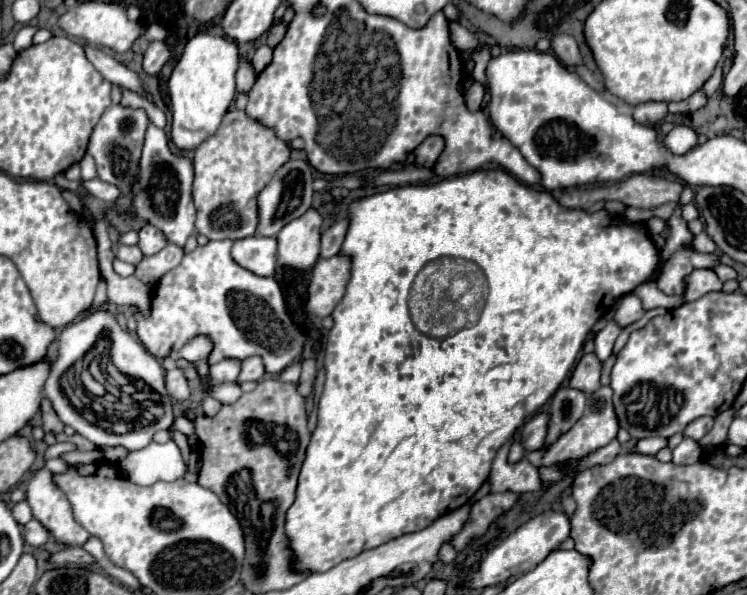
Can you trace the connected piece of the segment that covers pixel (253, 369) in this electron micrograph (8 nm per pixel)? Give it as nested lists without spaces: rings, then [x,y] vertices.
[[[252,356],[248,360],[242,362],[242,370],[240,370],[240,376],[238,376],[238,384],[242,382],[250,382],[250,380],[262,380],[264,378],[264,366],[262,366],[262,360],[258,356]]]

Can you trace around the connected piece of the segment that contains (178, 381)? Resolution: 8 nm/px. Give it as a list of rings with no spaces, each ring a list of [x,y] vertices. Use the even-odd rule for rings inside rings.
[[[180,368],[176,370],[168,370],[166,372],[166,388],[170,392],[170,396],[174,400],[186,400],[190,396],[190,388],[188,388],[188,382],[186,382],[186,376]]]

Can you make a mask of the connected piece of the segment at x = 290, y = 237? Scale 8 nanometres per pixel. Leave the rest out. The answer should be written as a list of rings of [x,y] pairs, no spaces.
[[[308,208],[304,216],[288,222],[278,234],[278,264],[310,270],[320,254],[322,222],[316,208]]]

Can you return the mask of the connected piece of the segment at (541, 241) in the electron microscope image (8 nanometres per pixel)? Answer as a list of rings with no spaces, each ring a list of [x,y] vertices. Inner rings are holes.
[[[504,170],[472,172],[434,184],[400,186],[350,204],[350,228],[342,244],[342,254],[352,256],[352,274],[344,298],[332,312],[334,326],[330,330],[324,360],[326,384],[318,404],[318,426],[312,432],[308,452],[298,476],[296,500],[292,508],[288,508],[284,526],[292,548],[292,568],[296,568],[296,572],[300,574],[326,572],[342,560],[354,558],[364,550],[380,546],[402,534],[418,532],[430,526],[436,518],[470,502],[478,488],[488,480],[488,472],[492,468],[492,460],[498,448],[516,432],[518,426],[522,426],[522,422],[526,422],[526,418],[530,418],[536,410],[542,408],[542,404],[560,388],[564,378],[570,374],[594,322],[610,310],[616,298],[628,294],[634,286],[646,282],[654,274],[660,258],[656,246],[646,234],[644,224],[626,224],[620,216],[610,216],[604,210],[598,210],[594,214],[586,214],[582,210],[566,210],[552,198],[552,194],[540,188],[522,186],[514,176]],[[442,256],[472,260],[484,270],[488,278],[488,298],[480,320],[466,330],[458,330],[456,334],[446,336],[444,344],[440,338],[430,338],[418,332],[408,312],[408,296],[416,274],[428,262]]]

